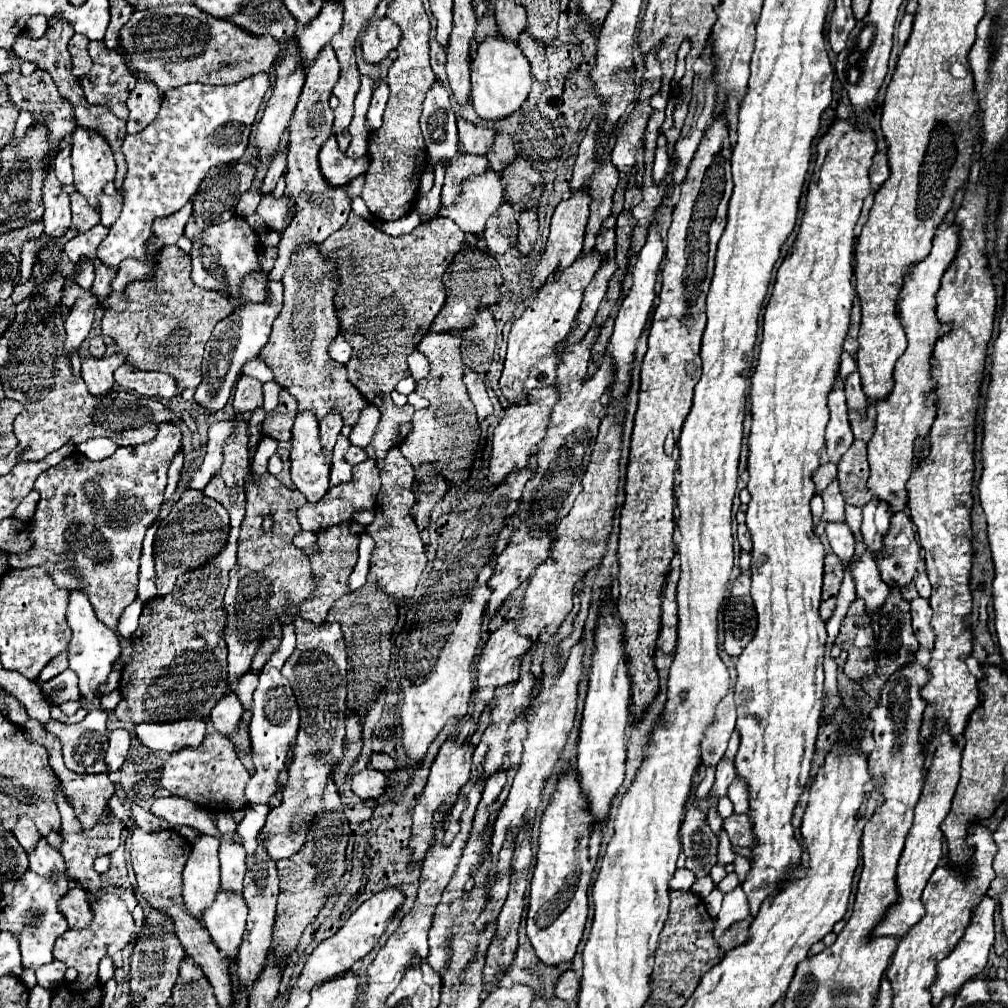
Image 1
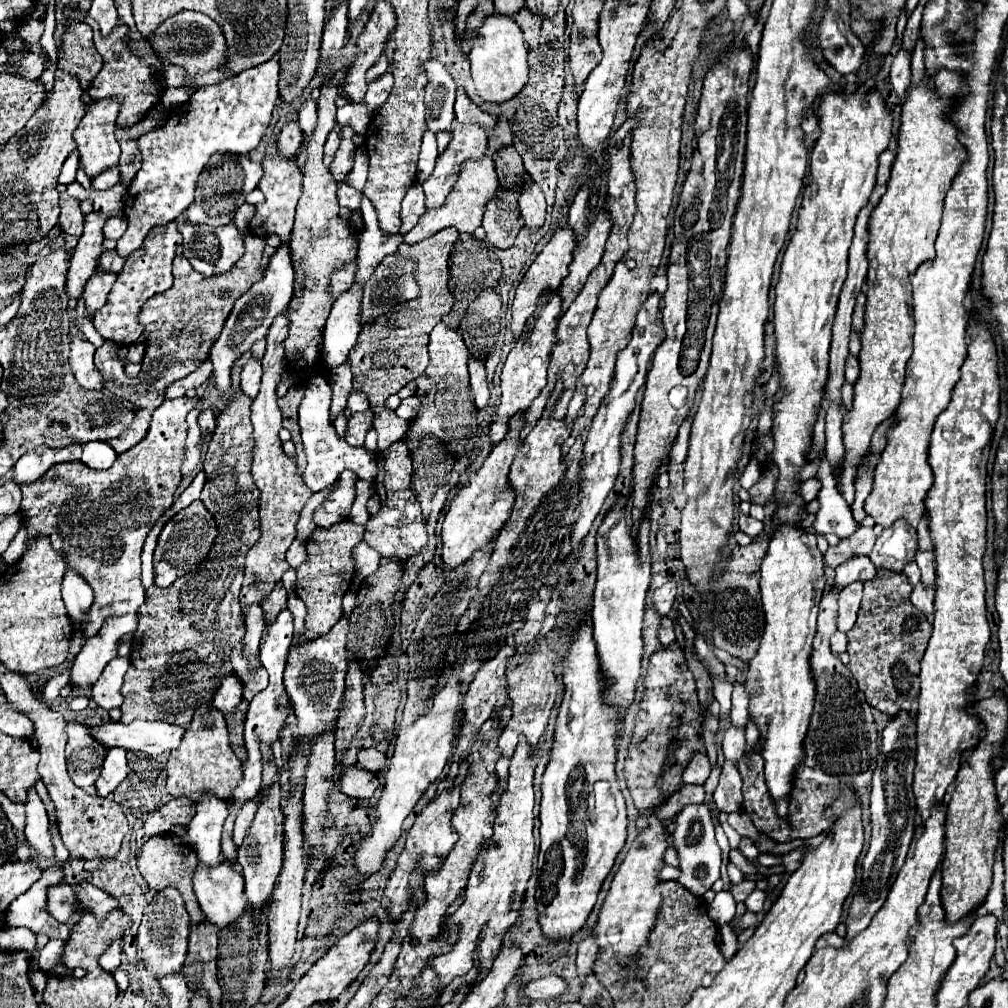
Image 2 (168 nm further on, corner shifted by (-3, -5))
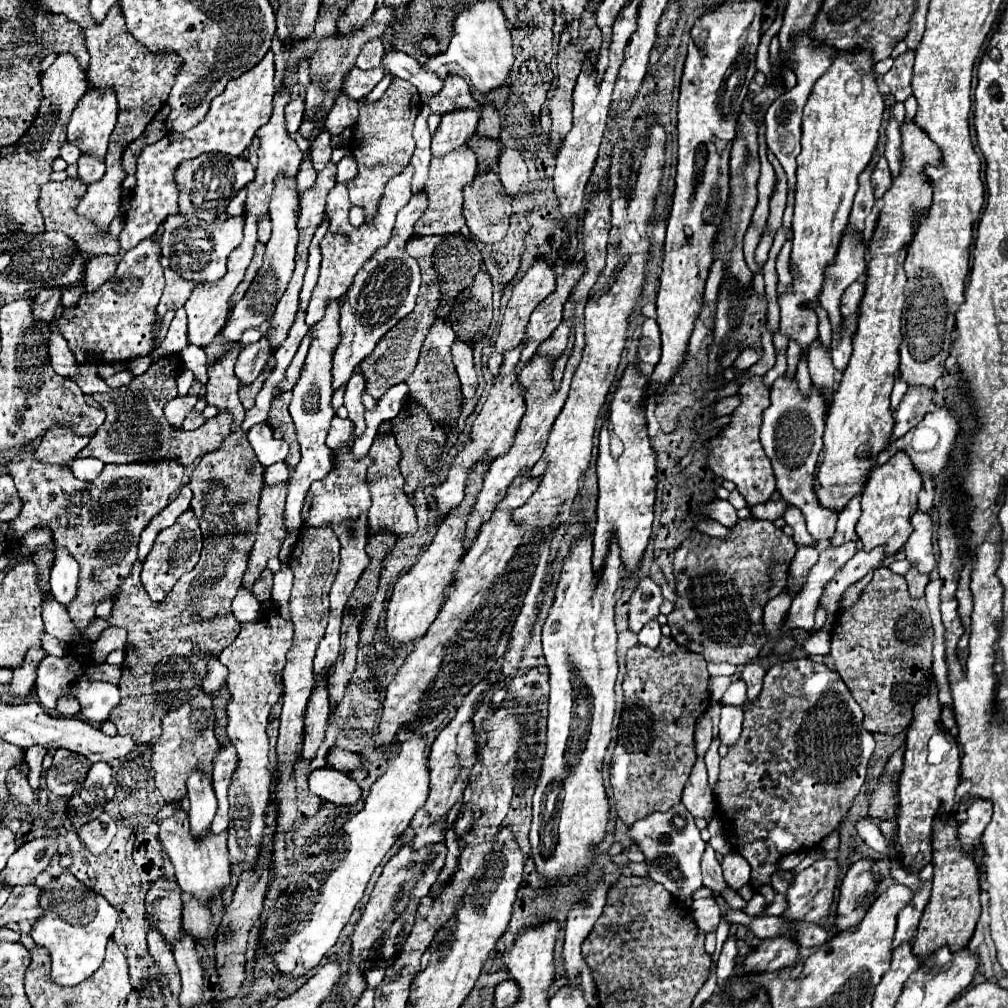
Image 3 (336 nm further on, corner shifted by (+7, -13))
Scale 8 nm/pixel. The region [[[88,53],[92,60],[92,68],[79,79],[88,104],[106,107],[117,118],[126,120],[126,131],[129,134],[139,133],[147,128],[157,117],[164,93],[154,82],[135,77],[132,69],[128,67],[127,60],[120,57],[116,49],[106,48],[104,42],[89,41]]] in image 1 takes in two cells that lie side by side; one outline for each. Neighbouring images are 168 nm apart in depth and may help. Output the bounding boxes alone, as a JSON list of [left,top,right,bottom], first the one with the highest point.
[[79,41,138,120],[126,79,162,134]]

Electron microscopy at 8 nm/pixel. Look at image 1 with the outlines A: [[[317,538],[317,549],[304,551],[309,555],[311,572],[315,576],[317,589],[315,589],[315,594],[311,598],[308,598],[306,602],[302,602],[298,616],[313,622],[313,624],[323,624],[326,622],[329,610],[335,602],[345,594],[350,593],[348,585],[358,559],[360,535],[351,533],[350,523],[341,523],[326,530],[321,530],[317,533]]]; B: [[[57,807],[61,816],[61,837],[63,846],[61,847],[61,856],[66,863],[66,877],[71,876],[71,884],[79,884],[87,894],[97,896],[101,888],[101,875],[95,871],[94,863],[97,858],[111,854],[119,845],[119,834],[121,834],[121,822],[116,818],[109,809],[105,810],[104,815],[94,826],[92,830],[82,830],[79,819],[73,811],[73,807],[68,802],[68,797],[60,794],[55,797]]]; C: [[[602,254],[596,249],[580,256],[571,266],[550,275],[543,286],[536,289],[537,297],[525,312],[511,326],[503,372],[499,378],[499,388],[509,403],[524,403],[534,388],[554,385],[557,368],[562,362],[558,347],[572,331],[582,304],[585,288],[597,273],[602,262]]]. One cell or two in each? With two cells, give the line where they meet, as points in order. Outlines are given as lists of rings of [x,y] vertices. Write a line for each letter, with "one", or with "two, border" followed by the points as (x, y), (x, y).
A: one
B: one
C: one

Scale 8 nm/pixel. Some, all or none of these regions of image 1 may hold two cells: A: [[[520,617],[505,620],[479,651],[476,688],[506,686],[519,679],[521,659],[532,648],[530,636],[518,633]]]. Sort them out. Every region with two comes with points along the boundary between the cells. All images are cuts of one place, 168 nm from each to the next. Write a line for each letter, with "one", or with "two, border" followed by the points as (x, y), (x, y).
A: one

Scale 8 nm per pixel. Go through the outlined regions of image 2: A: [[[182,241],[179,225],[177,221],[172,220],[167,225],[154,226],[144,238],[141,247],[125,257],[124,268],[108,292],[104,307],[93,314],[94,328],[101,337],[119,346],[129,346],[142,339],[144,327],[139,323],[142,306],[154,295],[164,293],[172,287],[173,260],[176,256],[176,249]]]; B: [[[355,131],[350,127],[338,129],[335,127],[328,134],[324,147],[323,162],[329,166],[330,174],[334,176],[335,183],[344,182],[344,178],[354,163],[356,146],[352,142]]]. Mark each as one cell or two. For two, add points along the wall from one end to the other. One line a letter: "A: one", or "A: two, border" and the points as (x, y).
A: one
B: two, border (340, 129), (339, 145), (329, 166)

